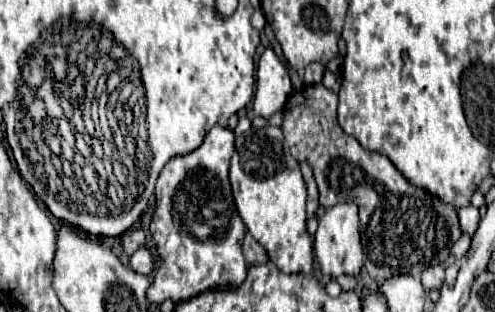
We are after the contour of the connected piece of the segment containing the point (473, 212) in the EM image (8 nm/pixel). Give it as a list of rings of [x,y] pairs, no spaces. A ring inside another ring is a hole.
[[[469,205],[469,207],[461,207],[459,209],[459,223],[461,223],[461,229],[463,233],[469,233],[473,235],[477,225],[479,225],[479,209]]]

